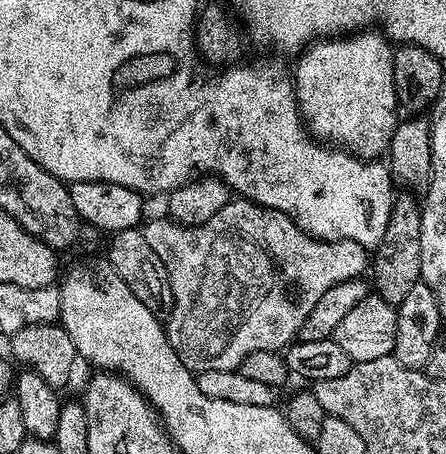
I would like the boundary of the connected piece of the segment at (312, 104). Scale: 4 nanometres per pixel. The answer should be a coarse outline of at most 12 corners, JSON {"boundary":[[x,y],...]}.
{"boundary":[[361,29],[294,67],[317,140],[369,161],[398,122],[393,44]]}

